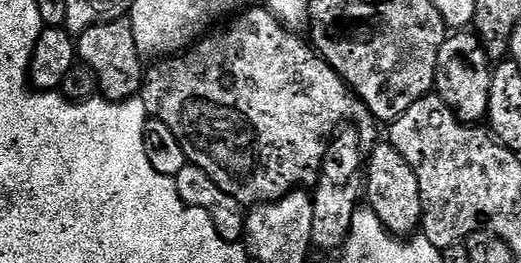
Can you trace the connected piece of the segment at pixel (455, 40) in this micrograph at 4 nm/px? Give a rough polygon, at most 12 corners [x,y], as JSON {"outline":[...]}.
{"outline":[[475,32],[449,33],[434,93],[460,117],[488,116],[493,63]]}

